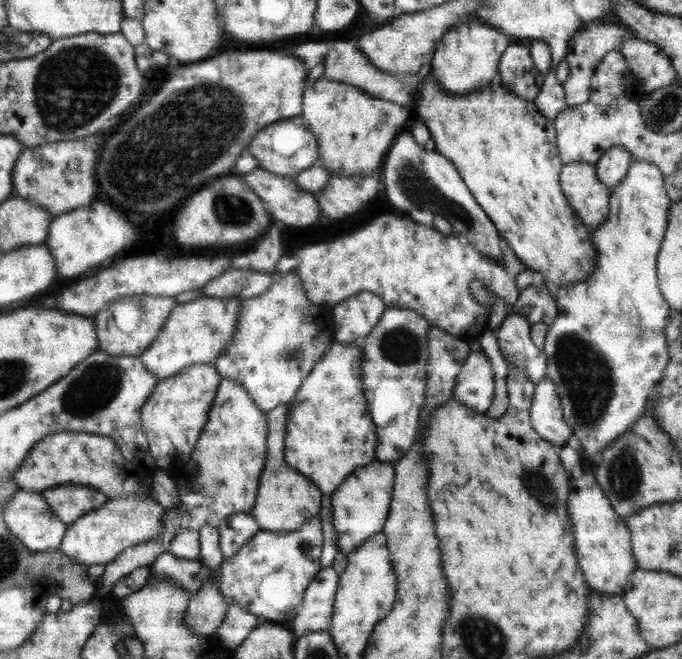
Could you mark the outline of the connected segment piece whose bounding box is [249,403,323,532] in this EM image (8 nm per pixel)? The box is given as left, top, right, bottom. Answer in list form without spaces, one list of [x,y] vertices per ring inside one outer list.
[[[290,403],[282,404],[266,413],[266,463],[260,475],[255,504],[249,513],[258,522],[258,526],[268,532],[294,532],[318,515],[322,506],[323,492],[302,473],[286,464],[284,447],[290,406]]]

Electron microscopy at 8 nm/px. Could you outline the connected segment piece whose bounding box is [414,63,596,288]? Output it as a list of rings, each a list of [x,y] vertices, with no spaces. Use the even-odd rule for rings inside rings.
[[[430,63],[420,72],[420,76],[424,85],[422,85],[422,89],[420,89],[419,98],[416,96],[415,99],[416,109],[414,112],[417,113],[416,116],[420,116],[424,120],[435,142],[436,151],[454,163],[454,168],[458,169],[458,174],[462,177],[464,183],[468,185],[468,189],[472,192],[472,196],[474,196],[476,202],[478,202],[482,210],[488,215],[488,218],[494,223],[494,226],[498,229],[499,235],[505,238],[512,247],[512,250],[514,250],[517,258],[519,258],[524,267],[530,271],[541,273],[542,278],[544,278],[544,283],[547,281],[548,283],[553,282],[554,285],[560,288],[564,288],[566,284],[575,284],[576,282],[585,280],[595,268],[596,250],[594,250],[594,244],[592,244],[592,231],[582,224],[580,218],[578,218],[578,215],[574,212],[574,209],[568,204],[560,188],[559,174],[563,162],[560,160],[556,144],[555,119],[548,119],[546,115],[542,115],[542,113],[538,111],[538,107],[536,107],[534,101],[516,97],[508,87],[504,87],[497,79],[494,83],[484,85],[484,87],[478,87],[478,89],[466,93],[466,95],[452,95],[452,93],[448,93],[448,91],[438,83],[438,79],[436,79],[434,73],[432,73],[432,65]]]

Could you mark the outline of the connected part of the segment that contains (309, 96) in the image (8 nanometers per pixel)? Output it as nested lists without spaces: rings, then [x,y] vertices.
[[[320,76],[305,83],[300,119],[315,136],[319,163],[331,175],[370,176],[379,172],[396,135],[409,128],[412,117],[408,105],[380,99],[338,80]]]

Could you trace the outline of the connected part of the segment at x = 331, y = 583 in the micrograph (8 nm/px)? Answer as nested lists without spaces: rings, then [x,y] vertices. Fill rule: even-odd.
[[[330,566],[318,570],[313,582],[306,588],[302,608],[292,620],[295,637],[318,630],[329,630],[339,578]]]

